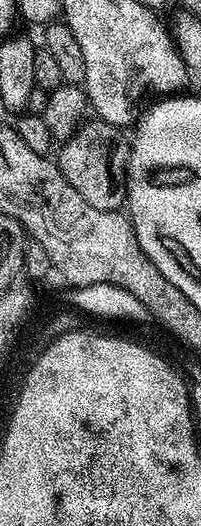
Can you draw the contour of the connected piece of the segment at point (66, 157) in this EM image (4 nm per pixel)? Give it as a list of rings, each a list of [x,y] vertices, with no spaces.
[[[89,118],[72,138],[56,149],[57,169],[90,206],[95,206],[95,210],[116,212],[126,207],[130,141],[125,134],[105,120]]]

